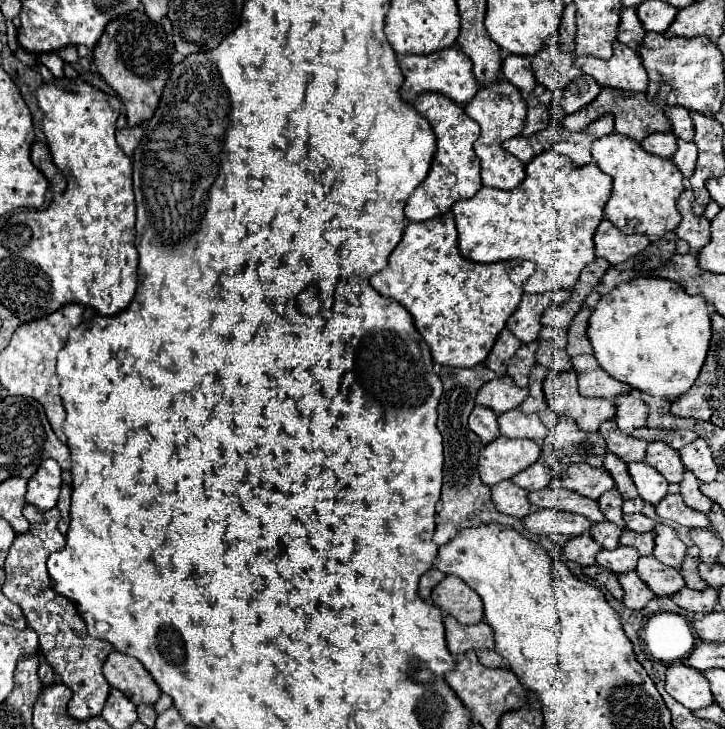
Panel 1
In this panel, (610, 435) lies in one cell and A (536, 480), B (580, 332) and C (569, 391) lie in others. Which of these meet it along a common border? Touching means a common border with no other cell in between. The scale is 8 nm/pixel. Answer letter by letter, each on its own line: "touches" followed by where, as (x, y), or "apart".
A: apart
B: apart
C: touches (603, 422)

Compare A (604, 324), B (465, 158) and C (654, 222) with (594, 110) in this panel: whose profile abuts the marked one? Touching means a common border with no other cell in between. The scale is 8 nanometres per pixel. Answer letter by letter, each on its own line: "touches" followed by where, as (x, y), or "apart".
A: apart
B: apart
C: touches (644, 137)

